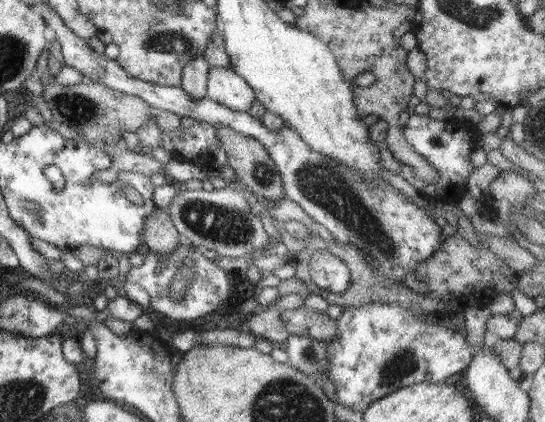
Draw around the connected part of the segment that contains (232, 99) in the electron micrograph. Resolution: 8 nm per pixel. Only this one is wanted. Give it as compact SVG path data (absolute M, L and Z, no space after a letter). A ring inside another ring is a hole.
M230 67L209 68L207 97L240 112L248 112L257 100L254 90Z

